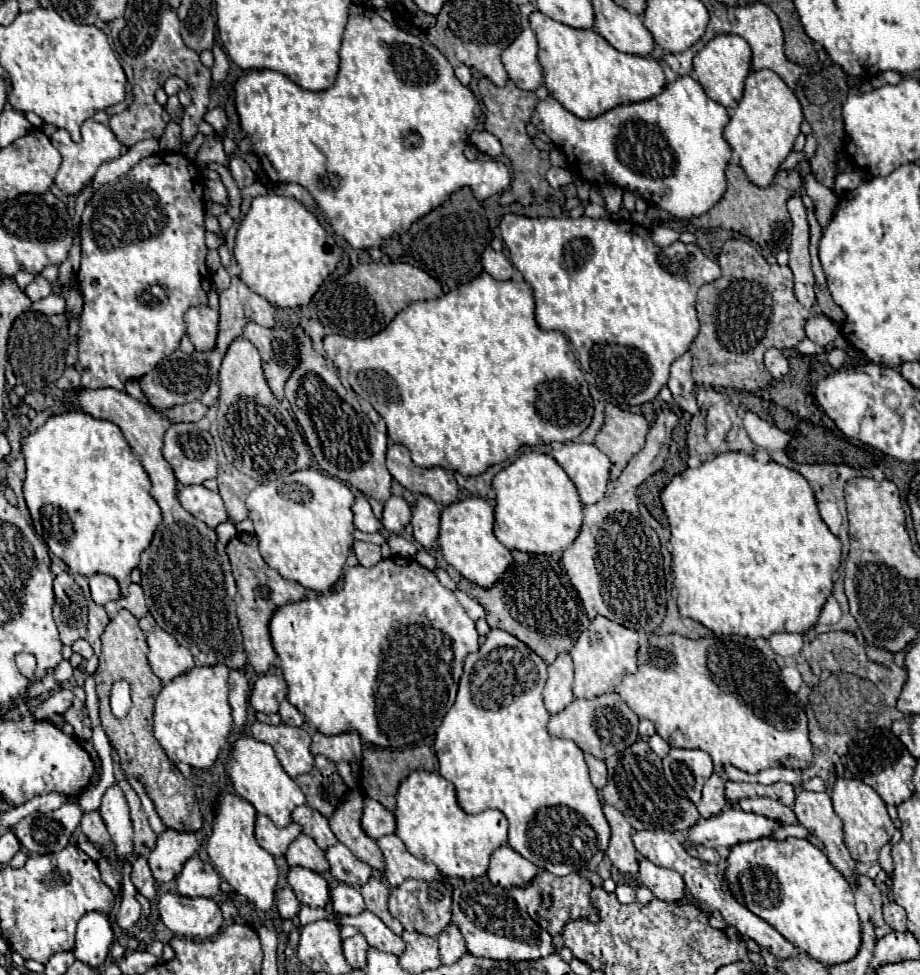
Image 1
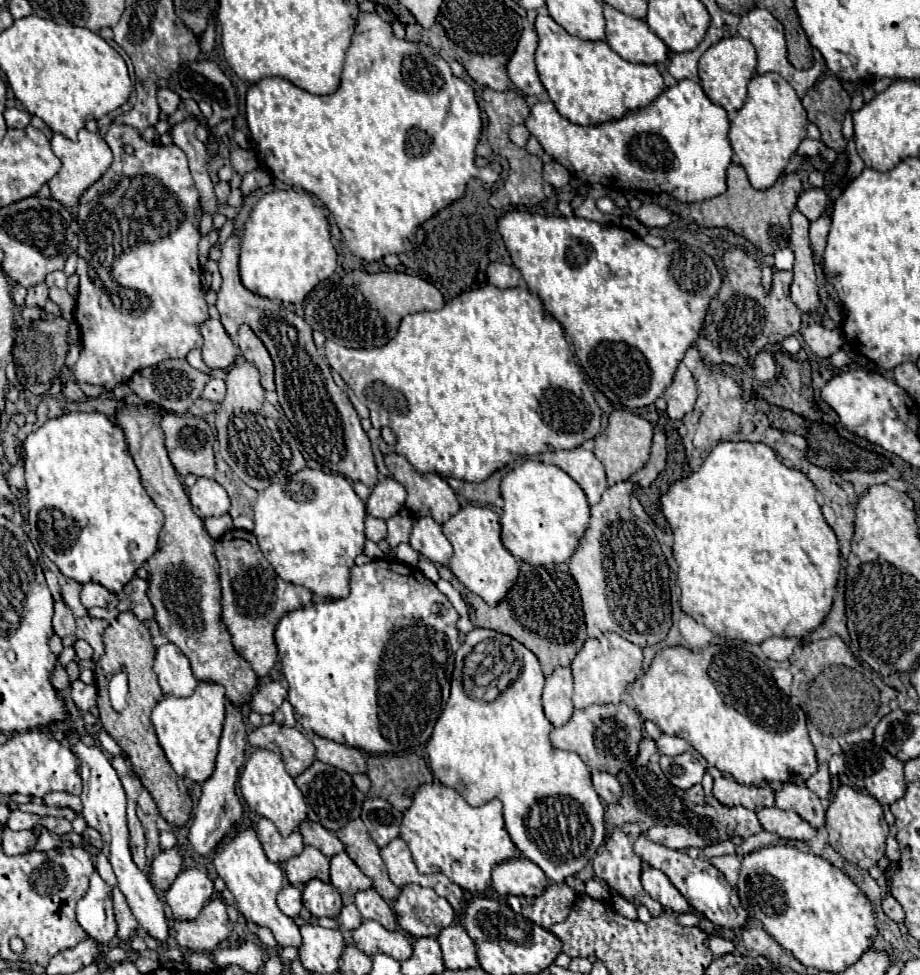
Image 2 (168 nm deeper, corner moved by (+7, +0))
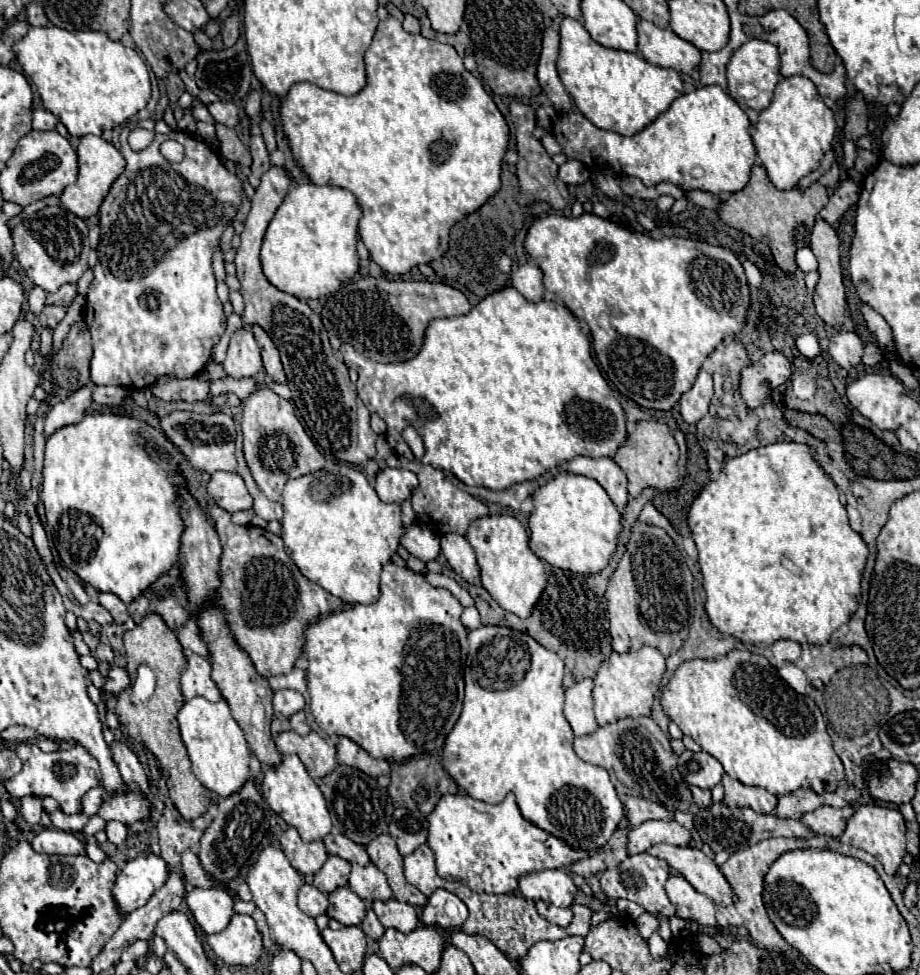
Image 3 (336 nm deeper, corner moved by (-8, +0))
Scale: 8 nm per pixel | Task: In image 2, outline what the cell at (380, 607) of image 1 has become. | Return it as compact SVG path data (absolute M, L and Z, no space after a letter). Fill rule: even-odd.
M374 559L362 567L352 567L350 571L350 595L346 599L334 599L334 601L326 601L326 603L316 603L312 607L302 607L296 611L290 611L282 617L282 621L276 627L276 645L278 645L278 657L282 661L282 673L290 685L288 689L288 701L292 703L294 711L302 717L302 721L306 723L308 717L308 725L310 729L326 739L332 739L336 743L348 743L348 747L356 747L362 749L366 753L402 753L402 751L410 751L422 743L426 743L432 735L432 729L442 713L442 701L448 701L450 695L450 675L454 669L454 653L460 647L460 635L456 629L456 619L458 613L454 611L454 607L450 605L450 601L446 599L446 595L442 595L436 585L426 579L420 569L416 567L408 567L404 563L398 561L388 561L388 559ZM392 569L412 569L412 573L408 575L400 575Z

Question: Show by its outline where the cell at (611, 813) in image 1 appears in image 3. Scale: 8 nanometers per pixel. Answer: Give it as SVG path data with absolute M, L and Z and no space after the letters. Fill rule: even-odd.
M639 853L639 855L629 855L617 869L607 871L601 877L601 887L605 889L607 895L613 895L613 897L623 895L629 901L635 901L649 915L673 917L675 915L675 907L671 905L671 901L667 901L667 895L665 895L665 889L663 889L667 877L669 877L669 865L663 859L657 859L657 857L649 855L649 853ZM619 883L621 883L621 887L619 887ZM619 889L623 889L625 893L619 893Z

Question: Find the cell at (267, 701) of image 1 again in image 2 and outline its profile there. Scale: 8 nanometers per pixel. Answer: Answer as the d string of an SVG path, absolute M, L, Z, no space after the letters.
M278 681L264 683L264 685L260 685L258 693L252 697L252 709L258 711L260 715L274 713L282 705L286 695L288 695L286 689Z

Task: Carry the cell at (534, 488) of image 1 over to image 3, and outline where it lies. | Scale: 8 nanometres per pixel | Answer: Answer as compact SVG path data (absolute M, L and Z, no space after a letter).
M557 473L545 485L537 487L533 493L533 513L529 517L529 549L545 563L559 567L571 573L599 573L607 567L611 555L615 553L617 537L621 531L621 511L611 503L605 489L589 477L575 475L575 473Z

